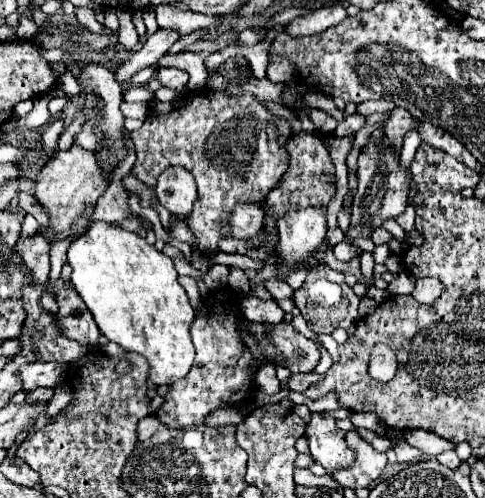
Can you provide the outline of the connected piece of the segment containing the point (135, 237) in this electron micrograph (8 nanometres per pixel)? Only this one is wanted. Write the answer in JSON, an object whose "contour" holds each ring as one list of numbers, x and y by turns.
{"contour":[[94,222,82,244,72,246,72,256,67,257,72,267,70,284,94,314,100,332,130,352,142,354,150,364,150,380,160,384,172,384,186,376,194,362,194,346,190,342,190,326,194,322,194,310,188,304,184,288,178,284,178,272,172,258,150,246,140,234,128,232,112,222]]}

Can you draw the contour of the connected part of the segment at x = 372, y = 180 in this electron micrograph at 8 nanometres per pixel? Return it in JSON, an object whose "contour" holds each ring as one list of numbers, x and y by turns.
{"contour":[[368,144,366,150,358,158,358,192,354,196,352,204,352,218,348,236,334,246,334,256,342,262,348,262,352,258,360,258,362,250,358,246,352,246,354,238,370,238,372,230,380,228,384,220,398,218,406,204,408,204,408,174,400,168,398,156,392,154,392,150,382,144]]}

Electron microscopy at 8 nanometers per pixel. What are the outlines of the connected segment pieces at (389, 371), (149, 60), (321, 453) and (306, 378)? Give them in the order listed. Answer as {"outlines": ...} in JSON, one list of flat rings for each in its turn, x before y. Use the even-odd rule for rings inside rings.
{"outlines":[[[376,344,372,348,372,356,370,356,370,376,374,380,380,380,380,382,388,382,394,378,394,372,396,372,396,356,394,352,384,346,384,344]],[[158,28,152,36,148,36,146,44,142,46,142,50,134,52,126,62,118,64,116,66,116,82,122,86,122,88,128,88,130,84,130,78,142,70,142,68,150,68,150,66,156,66,156,62,168,52,168,48,178,40,178,34,172,32,172,30,164,30,164,28]],[[324,412,310,414,306,422,306,438,312,458,326,468,328,474,346,468,354,460,354,452,344,442,344,432,336,426,336,418]],[[290,374,290,378,288,378,288,386,290,386,290,390,304,392,310,384,318,382,318,380,310,380,310,376,312,376,312,374]]]}

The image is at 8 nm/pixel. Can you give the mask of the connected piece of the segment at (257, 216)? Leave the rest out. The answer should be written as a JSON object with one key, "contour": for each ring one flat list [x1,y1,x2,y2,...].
{"contour":[[240,204,230,216,230,236,252,238,264,226,264,208,256,204]]}

